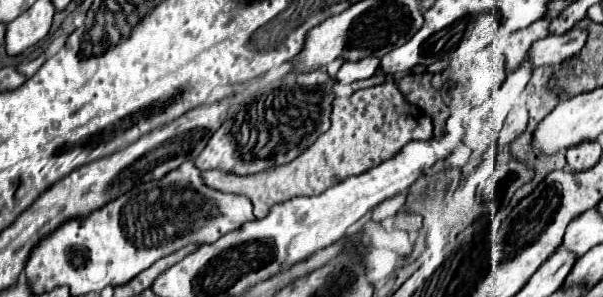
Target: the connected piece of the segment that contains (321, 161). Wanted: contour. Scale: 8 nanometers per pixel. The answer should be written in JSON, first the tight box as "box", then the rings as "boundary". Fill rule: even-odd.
{"box":[203,84,433,218],"boundary":[[[381,84],[357,90],[349,98],[337,96],[331,112],[331,128],[293,162],[253,176],[235,176],[209,170],[203,172],[203,180],[215,190],[247,196],[255,206],[255,216],[263,218],[275,202],[285,202],[295,196],[321,194],[353,174],[363,174],[369,168],[379,166],[387,158],[395,156],[405,144],[413,140],[429,140],[431,136],[433,124],[429,116],[421,114],[417,106],[409,104],[395,84]]]}

